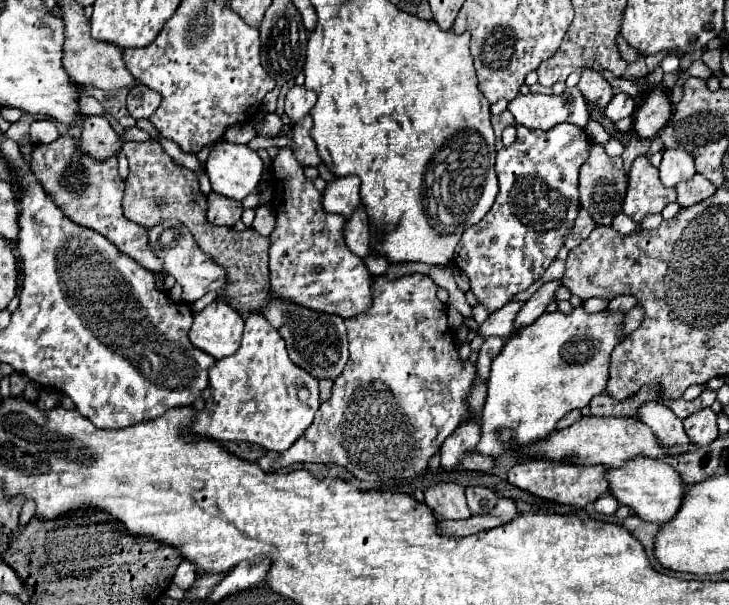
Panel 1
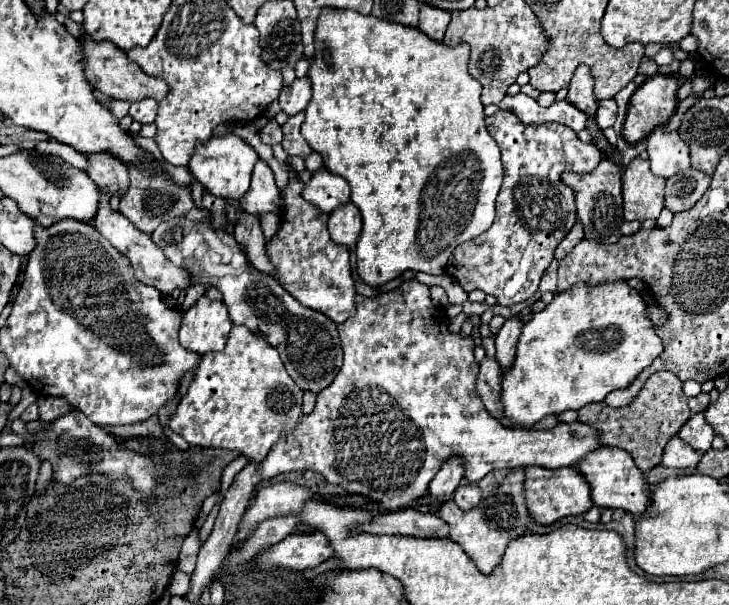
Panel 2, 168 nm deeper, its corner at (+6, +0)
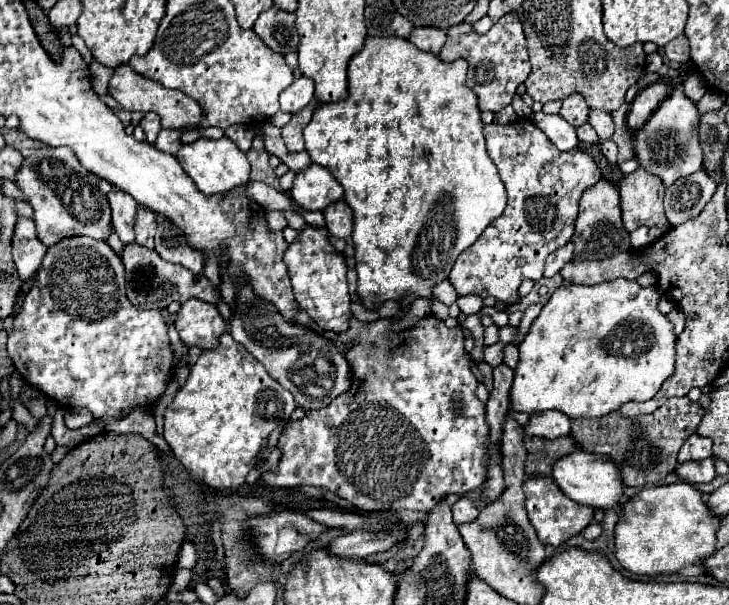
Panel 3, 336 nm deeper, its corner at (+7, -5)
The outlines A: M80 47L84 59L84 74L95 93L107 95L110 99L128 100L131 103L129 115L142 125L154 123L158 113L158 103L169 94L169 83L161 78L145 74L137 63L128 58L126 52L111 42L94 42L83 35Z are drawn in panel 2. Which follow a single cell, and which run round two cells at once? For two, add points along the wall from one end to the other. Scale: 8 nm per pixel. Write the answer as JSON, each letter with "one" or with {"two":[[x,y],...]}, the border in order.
{"A":{"two":[[158,102],[151,97],[144,97],[131,103]]}}

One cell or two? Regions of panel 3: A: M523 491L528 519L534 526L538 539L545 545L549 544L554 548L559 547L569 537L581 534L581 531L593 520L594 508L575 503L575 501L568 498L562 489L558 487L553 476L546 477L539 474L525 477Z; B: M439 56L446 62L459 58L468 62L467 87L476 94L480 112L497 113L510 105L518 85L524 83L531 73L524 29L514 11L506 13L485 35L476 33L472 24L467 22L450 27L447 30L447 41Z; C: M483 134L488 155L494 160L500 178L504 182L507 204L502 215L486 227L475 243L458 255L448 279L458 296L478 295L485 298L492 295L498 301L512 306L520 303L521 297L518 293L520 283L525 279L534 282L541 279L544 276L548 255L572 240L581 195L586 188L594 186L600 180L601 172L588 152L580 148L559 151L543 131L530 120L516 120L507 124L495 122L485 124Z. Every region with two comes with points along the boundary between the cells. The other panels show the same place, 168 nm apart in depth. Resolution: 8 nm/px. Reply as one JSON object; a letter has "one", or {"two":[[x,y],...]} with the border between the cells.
{"A":"one","B":"one","C":"one"}

